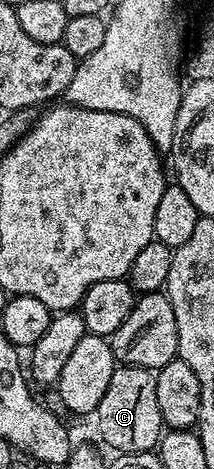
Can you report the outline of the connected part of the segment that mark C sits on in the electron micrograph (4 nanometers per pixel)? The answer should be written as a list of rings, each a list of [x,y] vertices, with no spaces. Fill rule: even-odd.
[[[114,367],[95,419],[102,438],[114,448],[114,453],[153,452],[163,435],[156,375],[148,368]]]

